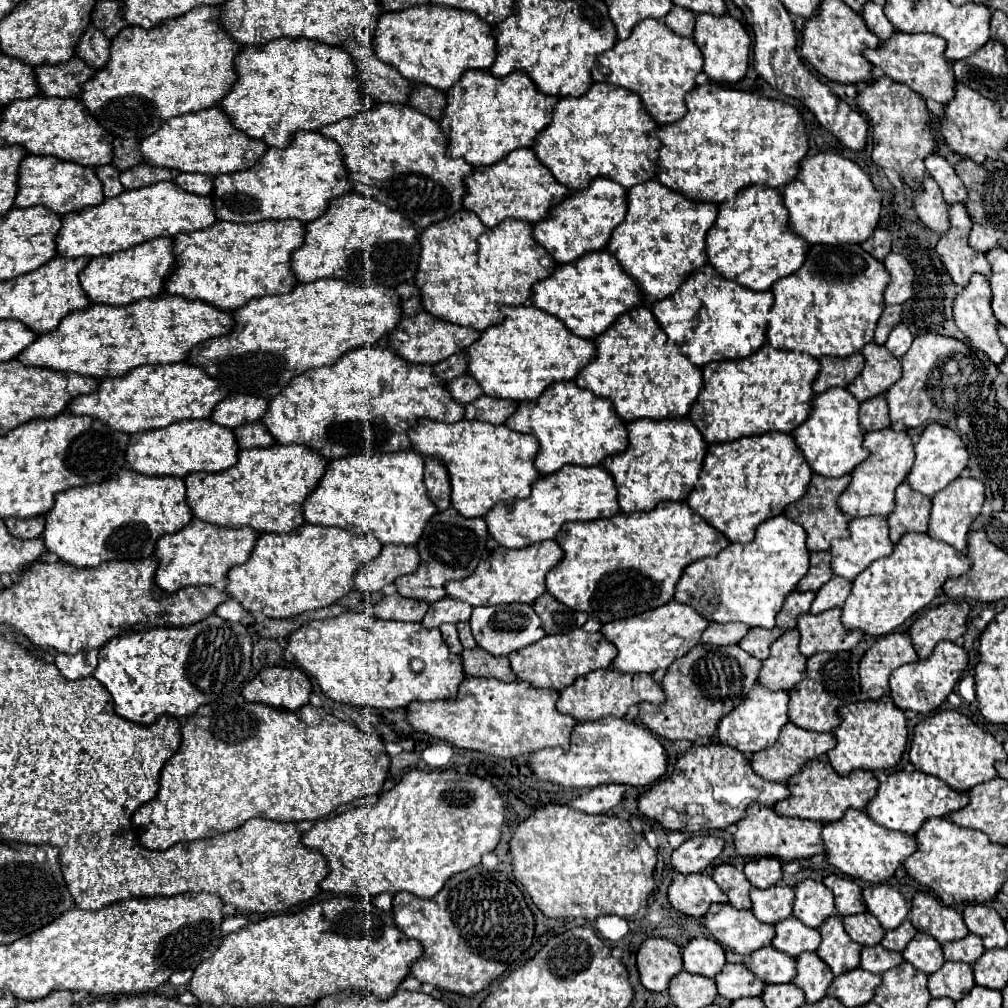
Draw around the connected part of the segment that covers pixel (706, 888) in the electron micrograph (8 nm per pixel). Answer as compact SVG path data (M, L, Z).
M674 874L672 886L668 888L670 904L684 912L686 916L704 916L710 904L724 904L728 896L720 890L720 886L708 874Z

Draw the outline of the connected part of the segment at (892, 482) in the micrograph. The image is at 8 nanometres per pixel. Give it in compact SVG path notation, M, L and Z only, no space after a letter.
M892 428L870 432L864 438L864 448L870 450L870 458L864 460L852 472L852 482L840 496L840 510L850 518L860 516L888 516L896 508L894 492L896 486L906 480L914 462L914 444L906 432L896 432Z

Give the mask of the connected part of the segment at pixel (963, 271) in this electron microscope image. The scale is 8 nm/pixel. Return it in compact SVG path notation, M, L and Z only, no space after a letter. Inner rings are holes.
M964 204L950 206L950 222L952 222L952 228L940 238L936 252L940 260L944 262L952 280L958 286L968 286L970 276L974 272L988 276L992 268L988 266L988 260L984 254L976 254L968 246L968 234L972 230L972 220L968 218L968 210Z

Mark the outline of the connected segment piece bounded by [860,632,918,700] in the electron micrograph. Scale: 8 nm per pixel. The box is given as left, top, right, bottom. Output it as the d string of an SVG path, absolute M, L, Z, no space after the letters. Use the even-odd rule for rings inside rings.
M894 632L878 638L860 662L862 692L872 700L890 694L890 672L902 664L910 664L916 660L918 656L908 634Z

